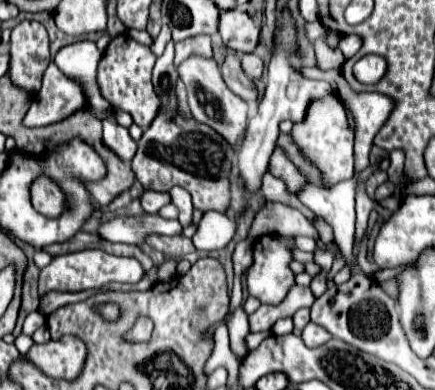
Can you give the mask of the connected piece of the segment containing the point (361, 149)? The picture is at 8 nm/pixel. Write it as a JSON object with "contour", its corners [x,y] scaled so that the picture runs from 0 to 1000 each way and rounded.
{"contour":[[[726,177],[722,192],[713,192],[722,203],[745,203],[763,218],[763,233],[777,244],[777,254],[800,274],[800,285],[809,290],[809,310],[814,310],[814,449],[823,449],[828,438],[841,433],[846,423],[846,387],[851,387],[851,372],[855,372],[855,356],[860,346],[869,341],[869,331],[887,315],[887,305],[897,300],[901,279],[906,279],[906,254],[892,249],[892,244],[878,244],[878,238],[823,238],[814,233],[786,182],[772,182],[772,177],[759,177],[759,182],[740,182],[740,177]]]}

